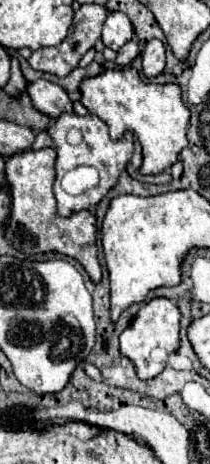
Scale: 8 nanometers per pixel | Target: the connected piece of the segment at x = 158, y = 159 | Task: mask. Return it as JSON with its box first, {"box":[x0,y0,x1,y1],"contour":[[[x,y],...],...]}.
{"box":[81,66,189,174],"contour":[[[123,66],[123,68],[103,68],[101,74],[89,76],[81,82],[81,104],[95,116],[99,116],[111,132],[133,132],[141,146],[143,146],[143,166],[141,174],[159,174],[167,170],[179,156],[179,152],[187,146],[187,124],[189,124],[189,108],[181,100],[181,88],[173,82],[169,84],[153,84],[153,82],[143,82],[139,72],[133,66]]]}

